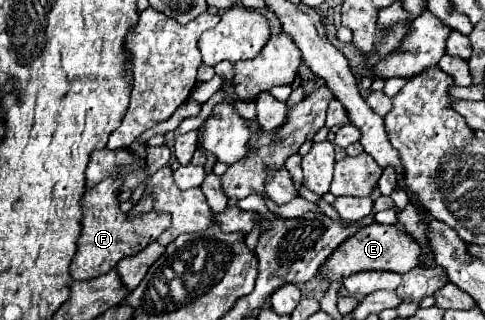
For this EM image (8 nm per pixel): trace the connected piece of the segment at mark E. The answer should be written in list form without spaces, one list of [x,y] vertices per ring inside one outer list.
[[[373,222],[369,226],[363,226],[351,238],[347,238],[331,254],[331,258],[321,266],[321,270],[329,282],[333,282],[333,280],[341,282],[343,278],[347,278],[355,272],[361,272],[361,270],[389,270],[389,272],[405,274],[405,272],[421,266],[421,252],[423,252],[423,248],[405,230],[401,230],[397,226],[383,226],[383,224]]]

